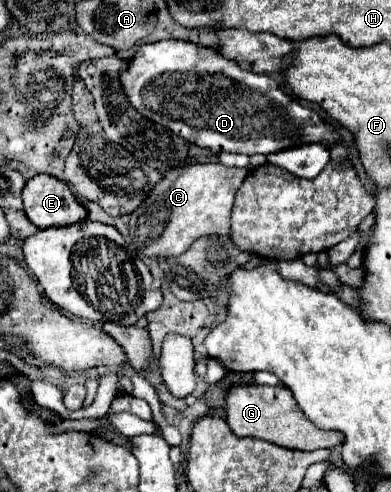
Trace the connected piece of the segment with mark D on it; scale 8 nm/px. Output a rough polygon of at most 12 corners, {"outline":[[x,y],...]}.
{"outline":[[184,40],[136,48],[130,106],[212,152],[338,134],[266,74]]}

